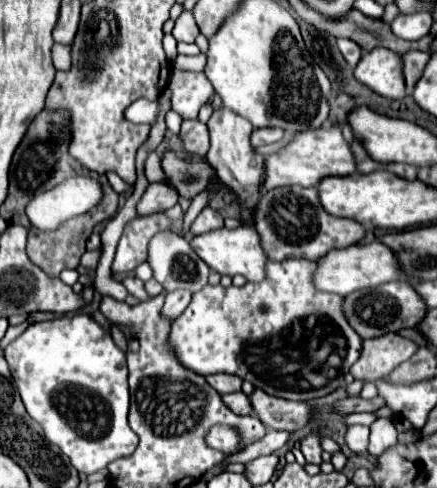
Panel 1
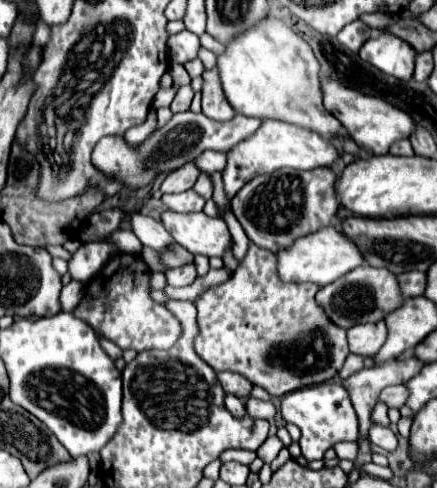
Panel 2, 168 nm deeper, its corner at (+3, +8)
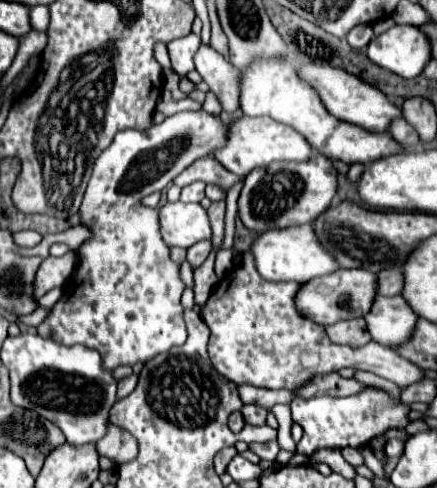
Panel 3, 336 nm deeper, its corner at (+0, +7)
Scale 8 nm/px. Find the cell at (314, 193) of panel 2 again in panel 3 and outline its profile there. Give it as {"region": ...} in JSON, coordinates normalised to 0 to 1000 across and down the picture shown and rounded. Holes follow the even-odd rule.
{"region":[[[739,318],[712,322],[698,334],[625,334],[606,346],[579,346],[561,363],[547,400],[547,449],[556,461],[597,482],[616,469],[657,469],[698,457],[716,457],[744,428],[757,424],[771,400],[771,350]]]}

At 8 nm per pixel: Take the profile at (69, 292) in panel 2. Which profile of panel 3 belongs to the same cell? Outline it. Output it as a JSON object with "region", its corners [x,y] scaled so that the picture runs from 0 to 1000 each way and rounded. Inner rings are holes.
{"region":[[[85,633],[80,641],[71,641],[71,645],[57,645],[57,650],[48,650],[48,658],[57,662],[57,666],[71,666],[71,670],[85,670],[85,666],[94,666],[108,650],[112,650],[112,641],[117,641],[117,633]]]}

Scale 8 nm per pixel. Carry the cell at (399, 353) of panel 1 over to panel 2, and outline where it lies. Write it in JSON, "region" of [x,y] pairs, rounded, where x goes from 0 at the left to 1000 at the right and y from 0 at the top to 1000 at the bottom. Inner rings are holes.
{"region":[[[819,664],[810,672],[792,676],[801,721],[824,730],[851,730],[870,717],[870,709],[883,697],[883,664]]]}

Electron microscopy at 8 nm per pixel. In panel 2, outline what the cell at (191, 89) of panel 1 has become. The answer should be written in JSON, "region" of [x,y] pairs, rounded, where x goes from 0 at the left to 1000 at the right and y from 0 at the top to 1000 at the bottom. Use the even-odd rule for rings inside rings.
{"region":[[[416,176],[416,180],[407,180],[407,193],[403,193],[403,201],[394,205],[389,225],[394,225],[398,234],[403,234],[403,230],[421,230],[421,225],[430,225],[439,201],[444,201],[444,189],[439,189],[435,176]]]}

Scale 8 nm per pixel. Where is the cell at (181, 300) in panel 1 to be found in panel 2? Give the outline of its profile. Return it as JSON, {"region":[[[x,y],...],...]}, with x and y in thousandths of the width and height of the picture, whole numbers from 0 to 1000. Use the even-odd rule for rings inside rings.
{"region":[[[421,541],[412,549],[394,549],[380,557],[389,586],[430,586],[449,574],[449,541]]]}

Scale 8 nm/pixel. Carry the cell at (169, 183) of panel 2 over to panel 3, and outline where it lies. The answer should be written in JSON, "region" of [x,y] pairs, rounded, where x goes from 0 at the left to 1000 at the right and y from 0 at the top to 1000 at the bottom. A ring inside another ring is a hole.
{"region":[[[469,322],[460,330],[446,330],[442,338],[432,338],[414,359],[405,359],[405,367],[396,375],[405,383],[423,383],[446,371],[501,379],[515,395],[524,395],[524,387],[547,375],[547,363],[524,355],[515,342],[506,342],[506,334],[492,322]]]}

